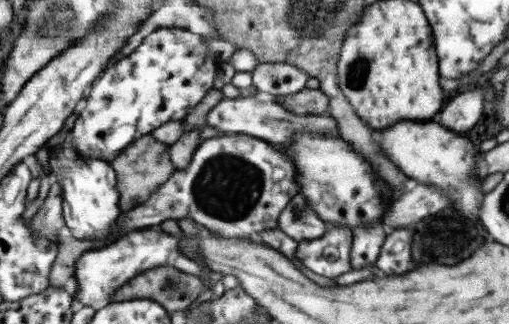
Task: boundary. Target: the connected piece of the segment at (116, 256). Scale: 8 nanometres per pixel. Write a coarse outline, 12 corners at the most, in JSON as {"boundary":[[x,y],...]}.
{"boundary":[[133,231],[74,266],[75,307],[171,263],[179,239]]}

